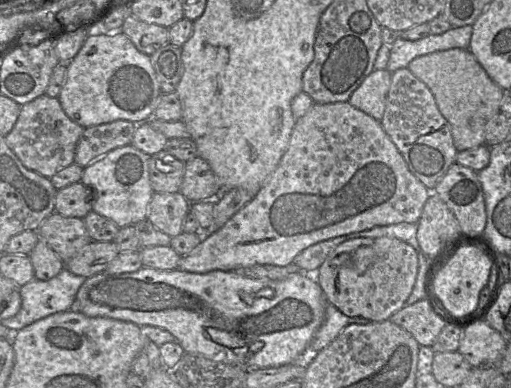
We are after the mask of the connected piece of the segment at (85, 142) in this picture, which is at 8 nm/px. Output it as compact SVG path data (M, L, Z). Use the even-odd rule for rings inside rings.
M116 120L85 128L75 148L74 163L85 168L109 151L130 145L136 125L130 121Z

